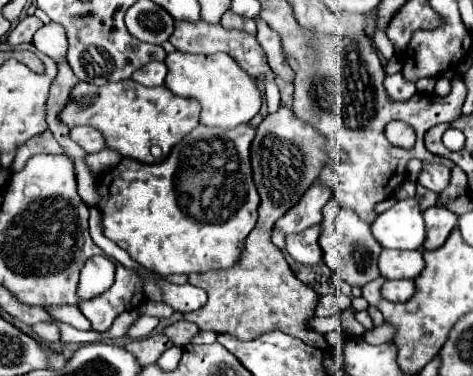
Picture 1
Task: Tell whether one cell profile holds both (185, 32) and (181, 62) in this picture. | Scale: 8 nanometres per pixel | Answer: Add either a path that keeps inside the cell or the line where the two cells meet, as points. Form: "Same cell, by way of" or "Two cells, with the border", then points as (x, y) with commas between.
Two cells, with the border (175, 50), (207, 56), (214, 53), (228, 53), (258, 84)

